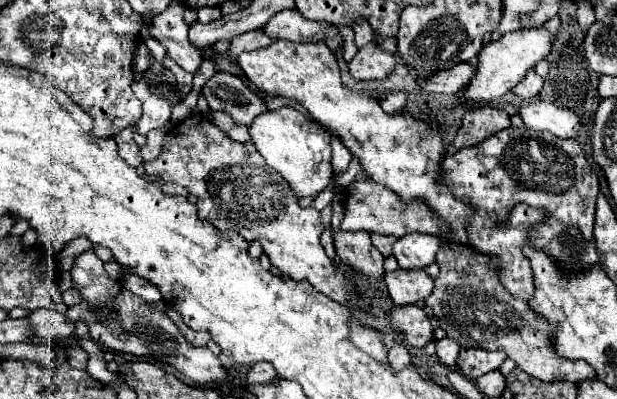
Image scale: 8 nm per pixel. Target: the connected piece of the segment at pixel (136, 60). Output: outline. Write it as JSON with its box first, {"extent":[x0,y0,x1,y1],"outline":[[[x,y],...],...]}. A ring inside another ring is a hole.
{"extent":[133,43,152,73],"outline":[[[139,43],[133,58],[133,69],[135,72],[139,73],[145,71],[152,58],[151,51],[147,45],[145,45],[145,43]]]}

